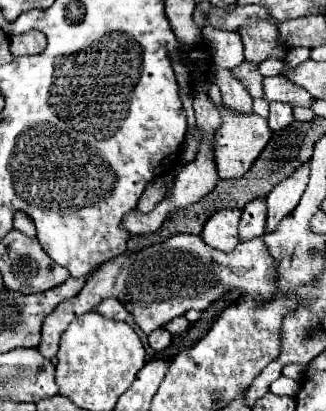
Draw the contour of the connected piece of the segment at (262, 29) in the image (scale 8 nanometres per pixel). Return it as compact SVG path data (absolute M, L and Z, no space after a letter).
M251 20L247 26L241 28L243 32L243 46L245 46L245 60L259 66L263 60L275 56L275 58L285 58L287 50L279 46L277 40L277 30L271 22L265 20Z

